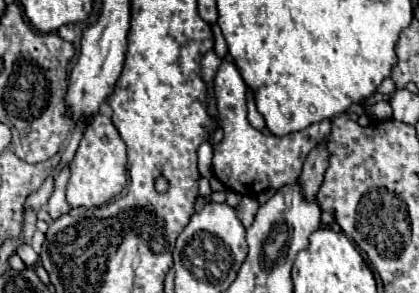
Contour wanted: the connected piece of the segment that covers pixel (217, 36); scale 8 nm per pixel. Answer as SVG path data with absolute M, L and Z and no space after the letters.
M212 24L211 30L214 35L214 51L220 58L224 58L228 53L228 47L222 35L221 29L218 24Z

